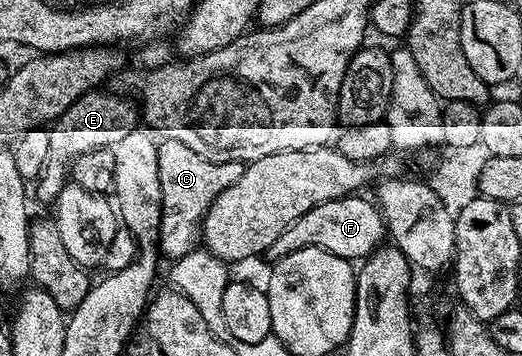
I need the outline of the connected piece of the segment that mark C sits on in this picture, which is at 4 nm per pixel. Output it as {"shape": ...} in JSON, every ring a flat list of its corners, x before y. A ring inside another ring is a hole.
{"shape":[[163,139,158,145,160,178,162,179,162,221,158,235,158,247,167,261,173,262,199,247,202,238,202,220,208,214,212,202,232,182,244,174,246,164,240,162,208,162,200,158,196,150,184,146,184,142]]}

